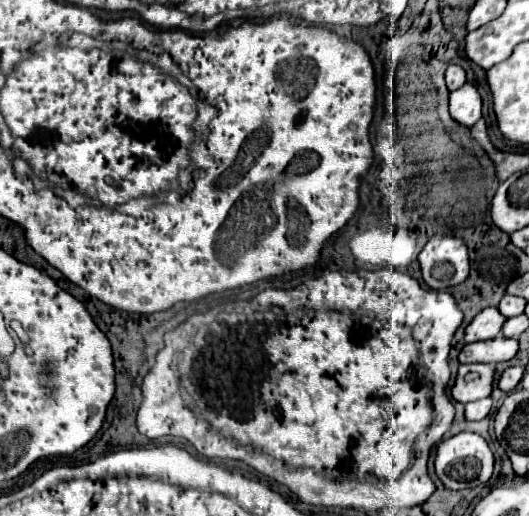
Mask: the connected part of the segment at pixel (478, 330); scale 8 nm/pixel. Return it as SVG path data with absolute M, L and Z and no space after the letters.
M486 308L480 312L464 332L464 342L478 342L478 340L488 340L500 334L500 328L504 324L504 316L498 312L498 308Z

